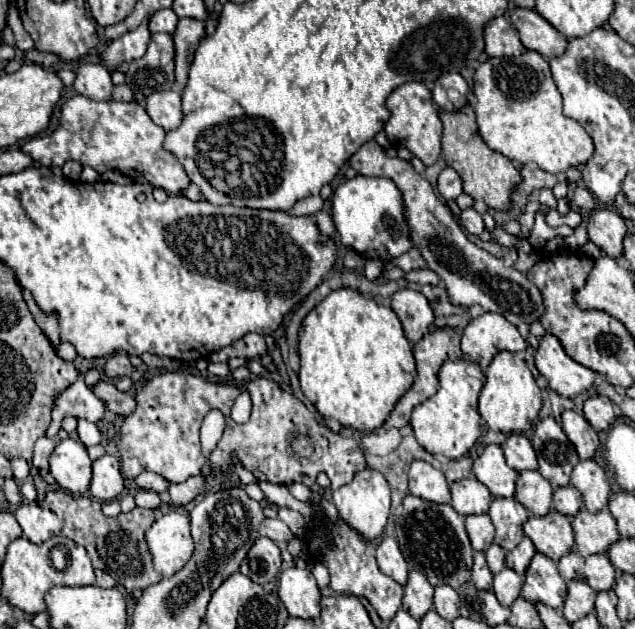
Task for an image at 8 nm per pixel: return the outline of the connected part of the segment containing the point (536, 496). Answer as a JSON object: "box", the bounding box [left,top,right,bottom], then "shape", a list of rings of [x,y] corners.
{"box":[515,472,553,516],"shape":[[[521,472],[515,498],[535,516],[545,516],[553,506],[553,488],[539,472]]]}

